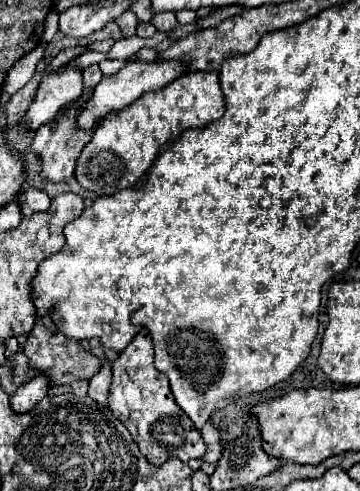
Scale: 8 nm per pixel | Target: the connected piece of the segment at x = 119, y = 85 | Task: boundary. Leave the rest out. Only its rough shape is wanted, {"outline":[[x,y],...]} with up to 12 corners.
{"outline":[[127,61],[95,87],[79,127],[181,77],[181,61]]}

